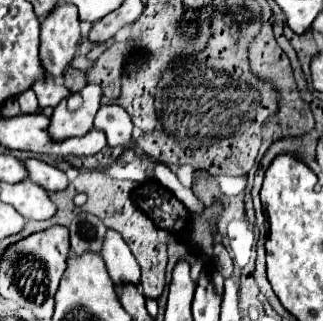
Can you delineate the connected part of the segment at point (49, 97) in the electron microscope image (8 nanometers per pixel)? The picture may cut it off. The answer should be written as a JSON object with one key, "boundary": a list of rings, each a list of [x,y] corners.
{"boundary":[[[44,75],[42,79],[38,79],[34,83],[32,91],[36,93],[40,107],[56,107],[62,99],[66,99],[70,95],[70,91],[64,85],[56,85],[50,75]]]}

